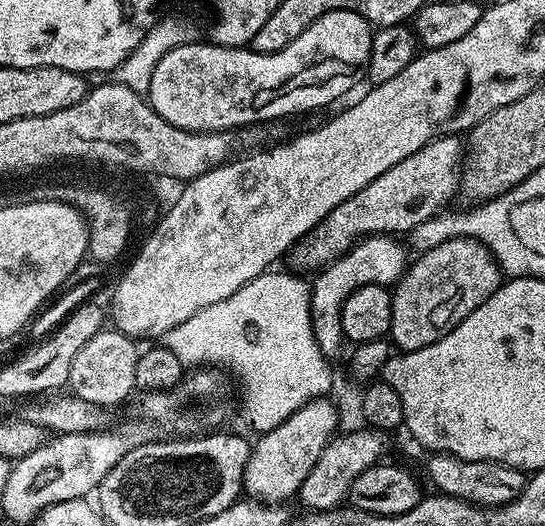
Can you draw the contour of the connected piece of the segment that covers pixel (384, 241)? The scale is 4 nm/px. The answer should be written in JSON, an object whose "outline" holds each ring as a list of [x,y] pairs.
{"outline":[[[389,235],[363,238],[348,253],[337,258],[315,275],[316,280],[310,286],[310,315],[312,316],[313,334],[316,336],[317,346],[326,358],[334,360],[341,355],[337,350],[334,350],[334,342],[343,340],[339,316],[342,304],[348,295],[356,288],[368,284],[385,287],[395,285],[405,273],[408,265],[407,251],[397,242],[399,241],[395,237]]]}

